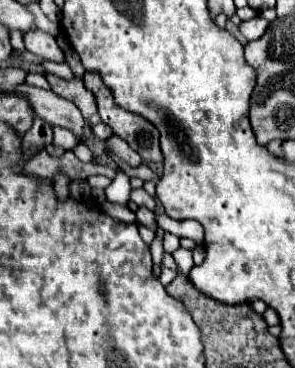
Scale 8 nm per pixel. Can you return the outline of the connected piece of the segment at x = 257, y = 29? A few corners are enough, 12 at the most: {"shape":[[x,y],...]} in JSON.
{"shape":[[254,17],[240,23],[248,41],[264,35],[268,21]]}

